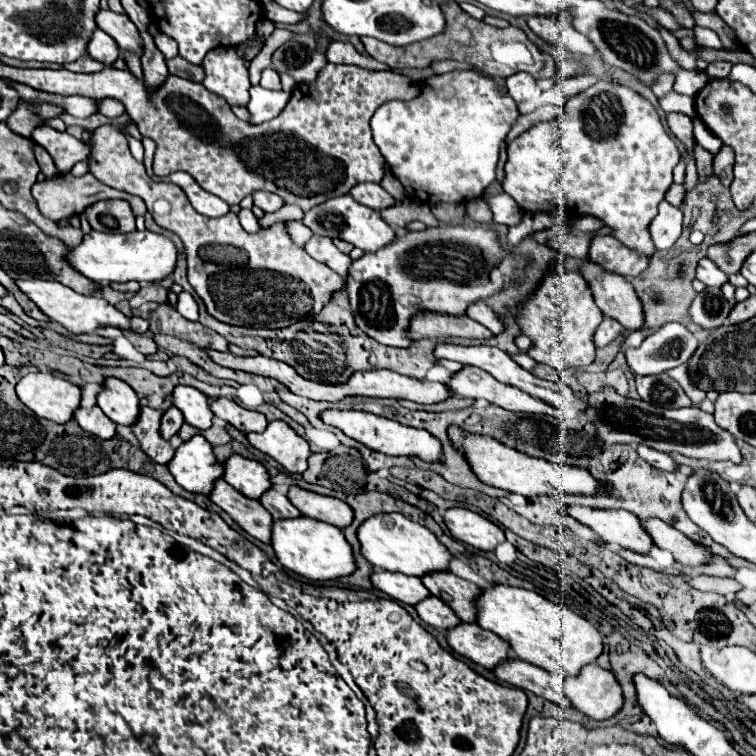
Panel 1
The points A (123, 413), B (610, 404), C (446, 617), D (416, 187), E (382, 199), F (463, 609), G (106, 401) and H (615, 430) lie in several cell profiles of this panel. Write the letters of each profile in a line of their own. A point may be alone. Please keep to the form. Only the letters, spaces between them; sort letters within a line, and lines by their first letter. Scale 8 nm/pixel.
A G
B H
C
D
E
F

